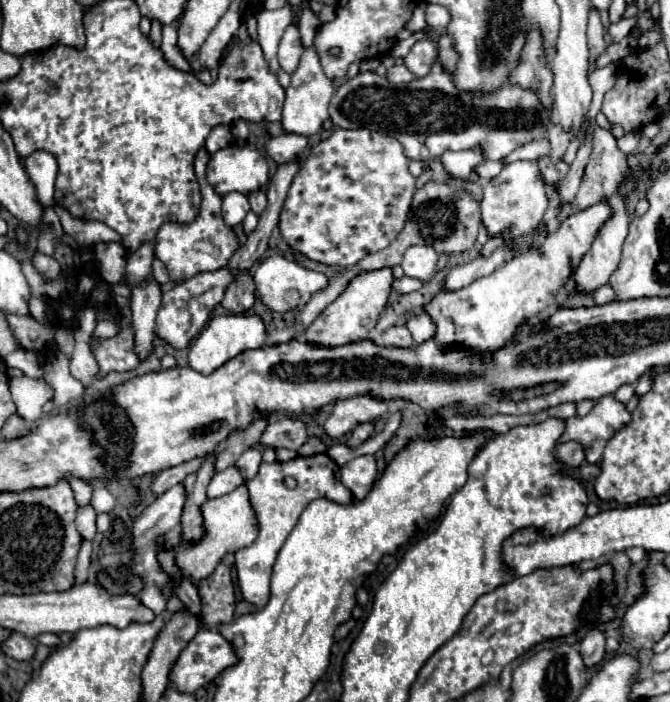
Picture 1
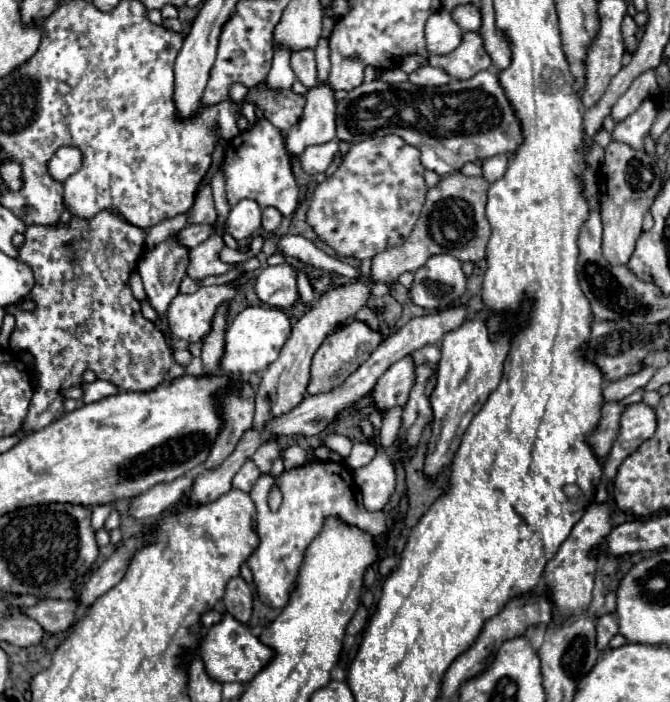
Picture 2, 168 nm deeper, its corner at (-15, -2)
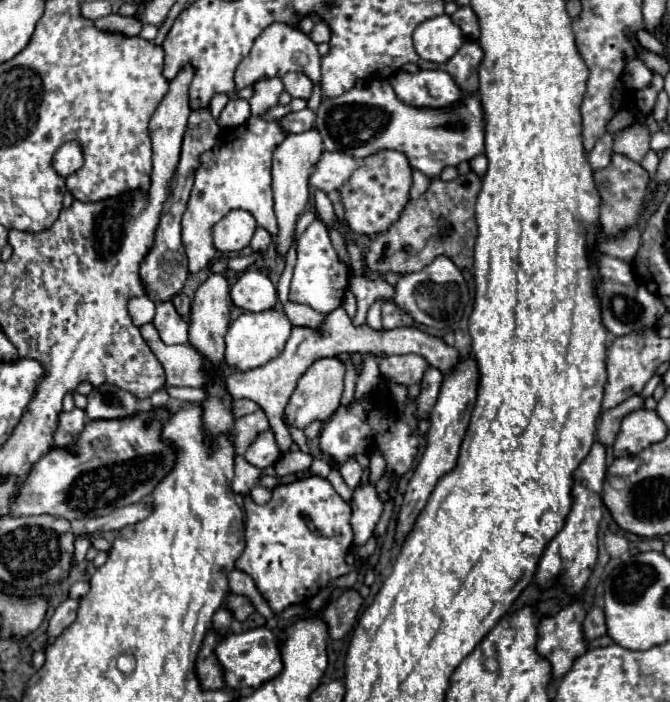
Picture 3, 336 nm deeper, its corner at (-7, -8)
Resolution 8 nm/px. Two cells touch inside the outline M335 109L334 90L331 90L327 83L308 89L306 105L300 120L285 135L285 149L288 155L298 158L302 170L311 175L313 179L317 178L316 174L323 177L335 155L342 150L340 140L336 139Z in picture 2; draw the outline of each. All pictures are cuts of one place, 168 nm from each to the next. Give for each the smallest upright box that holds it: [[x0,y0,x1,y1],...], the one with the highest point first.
[[285,83,336,157],[299,139,342,179]]

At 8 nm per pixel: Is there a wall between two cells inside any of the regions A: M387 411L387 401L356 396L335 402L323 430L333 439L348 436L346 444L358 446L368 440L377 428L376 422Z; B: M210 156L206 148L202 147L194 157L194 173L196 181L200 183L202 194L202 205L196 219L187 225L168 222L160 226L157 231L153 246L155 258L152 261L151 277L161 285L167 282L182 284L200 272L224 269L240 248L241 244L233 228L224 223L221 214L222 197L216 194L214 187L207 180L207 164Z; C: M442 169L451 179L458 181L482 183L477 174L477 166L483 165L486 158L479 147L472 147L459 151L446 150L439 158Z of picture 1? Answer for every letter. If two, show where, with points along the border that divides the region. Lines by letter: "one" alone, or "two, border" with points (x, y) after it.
A: two, border (375, 422), (372, 420), (363, 421), (348, 436)
B: two, border (155, 258), (157, 257), (162, 262), (171, 281)
C: one

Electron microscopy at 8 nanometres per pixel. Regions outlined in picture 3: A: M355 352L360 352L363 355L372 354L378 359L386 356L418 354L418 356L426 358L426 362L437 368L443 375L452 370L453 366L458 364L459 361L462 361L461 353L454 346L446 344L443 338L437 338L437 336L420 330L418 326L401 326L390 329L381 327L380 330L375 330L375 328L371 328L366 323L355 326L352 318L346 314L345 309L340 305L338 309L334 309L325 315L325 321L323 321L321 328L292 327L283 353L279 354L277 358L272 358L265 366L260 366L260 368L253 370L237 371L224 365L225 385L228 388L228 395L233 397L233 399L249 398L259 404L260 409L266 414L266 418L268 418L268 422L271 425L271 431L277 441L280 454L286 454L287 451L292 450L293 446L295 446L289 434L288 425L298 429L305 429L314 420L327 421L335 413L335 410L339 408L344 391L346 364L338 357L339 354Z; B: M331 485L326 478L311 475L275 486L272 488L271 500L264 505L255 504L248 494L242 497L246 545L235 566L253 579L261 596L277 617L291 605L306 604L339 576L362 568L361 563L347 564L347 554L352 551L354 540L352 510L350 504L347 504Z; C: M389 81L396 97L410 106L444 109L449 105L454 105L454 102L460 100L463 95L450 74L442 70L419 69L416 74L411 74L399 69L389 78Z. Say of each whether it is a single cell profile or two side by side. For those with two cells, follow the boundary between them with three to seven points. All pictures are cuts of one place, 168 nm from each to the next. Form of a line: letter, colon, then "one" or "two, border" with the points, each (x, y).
A: two, border (338, 356), (319, 357), (298, 378), (296, 386), (288, 397), (282, 415), (287, 425)
B: one
C: one

